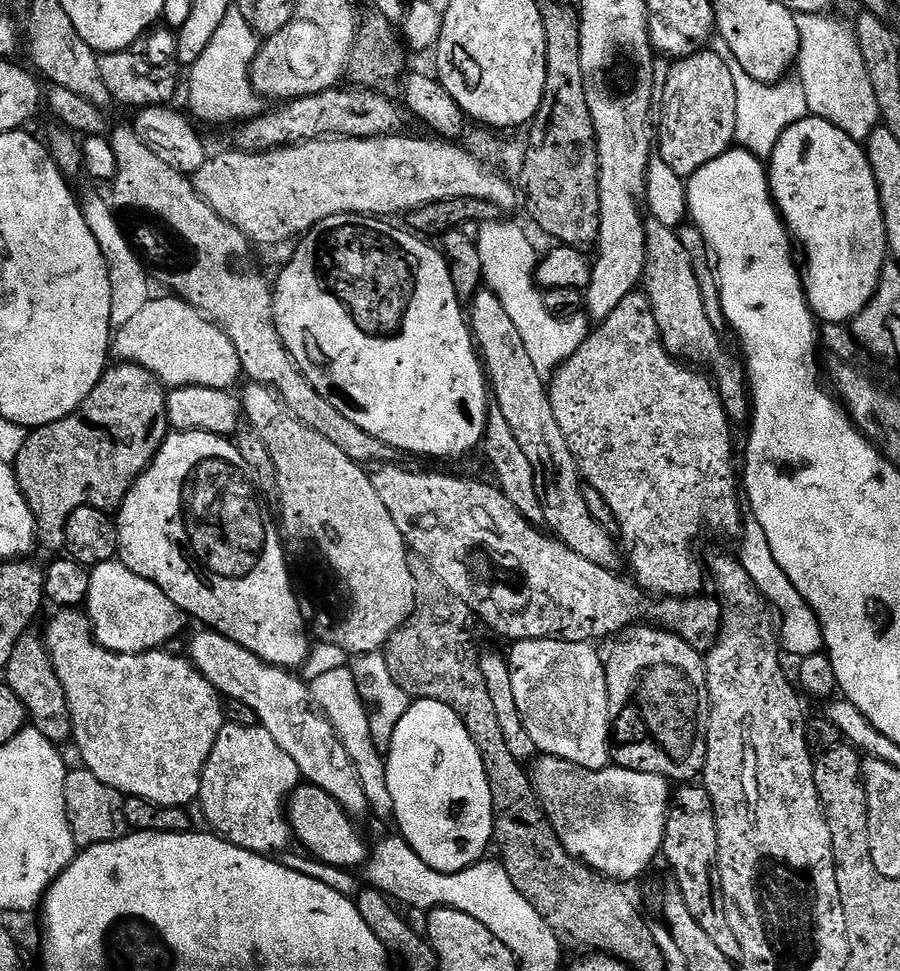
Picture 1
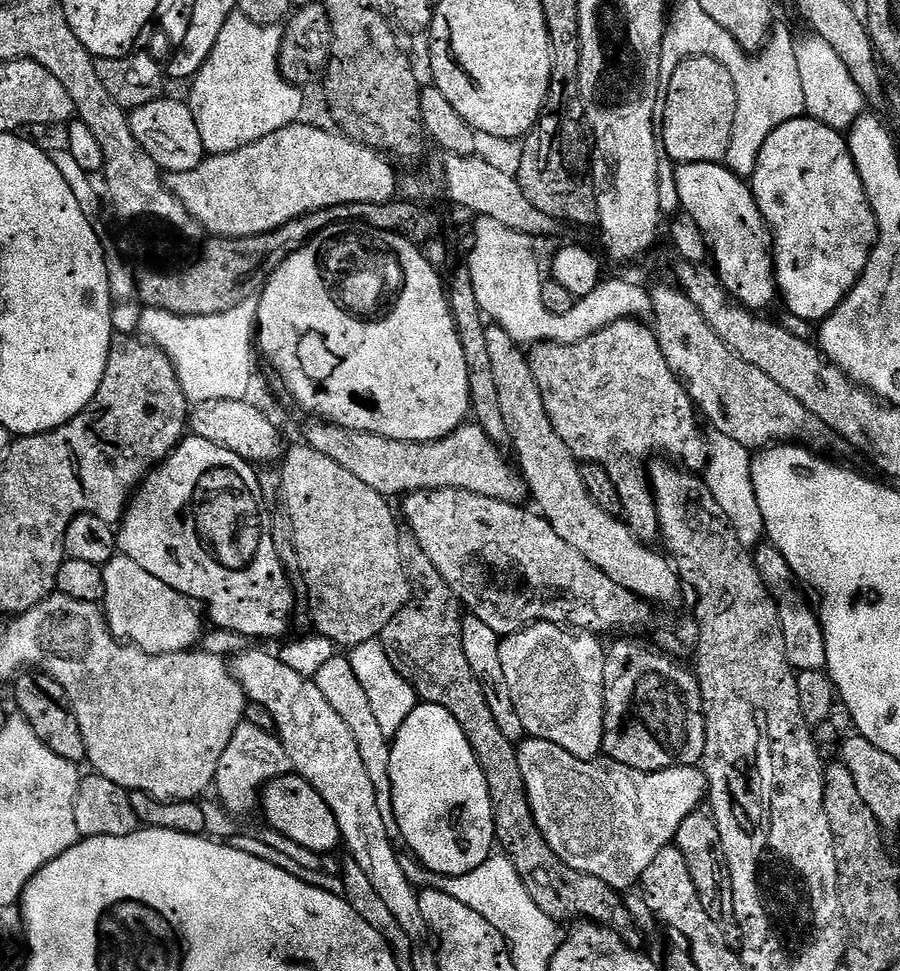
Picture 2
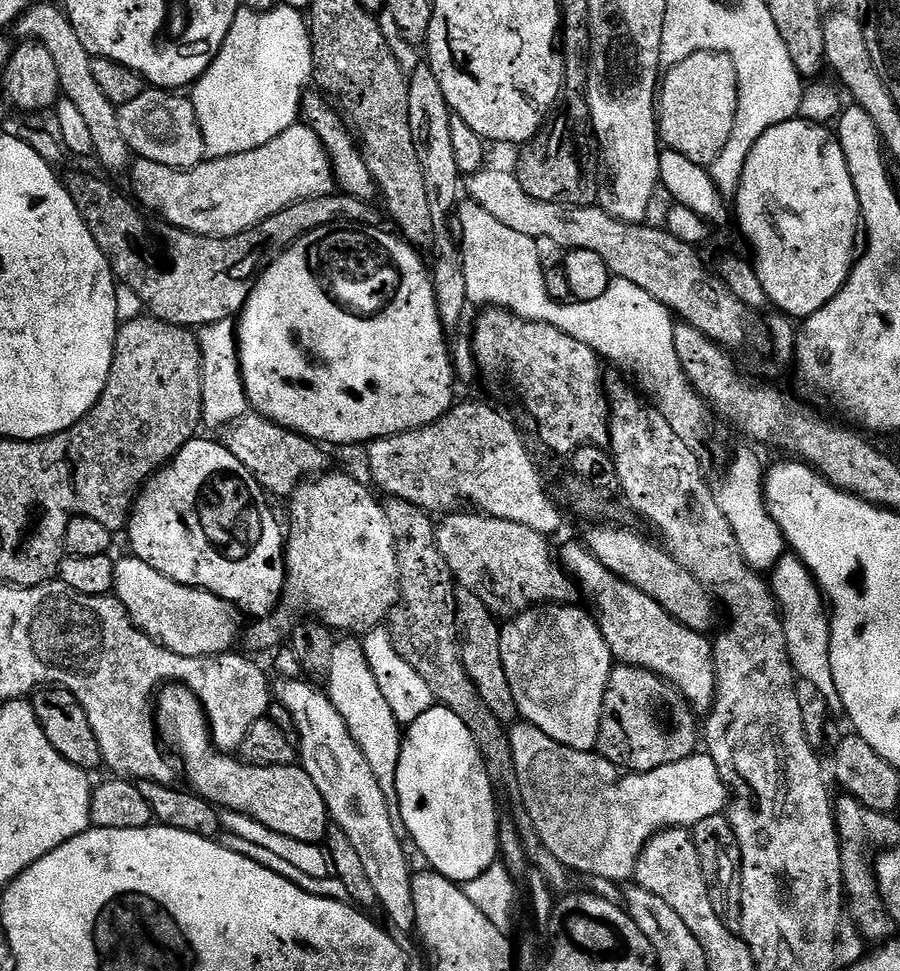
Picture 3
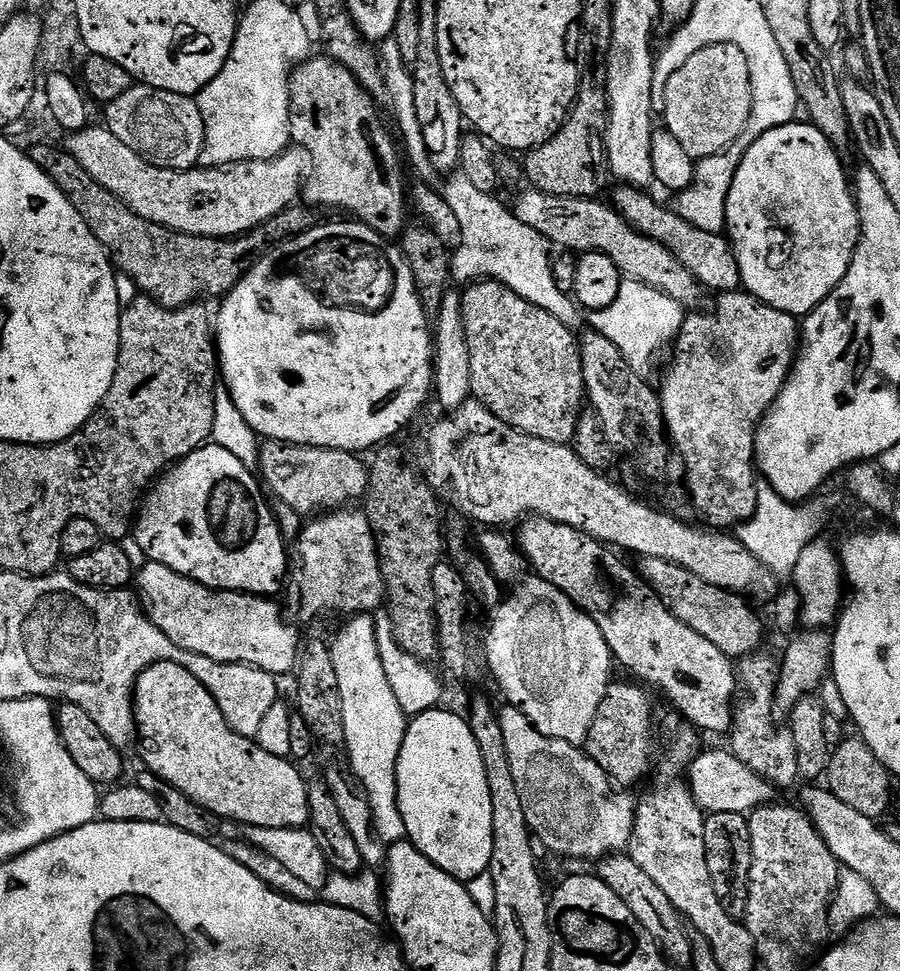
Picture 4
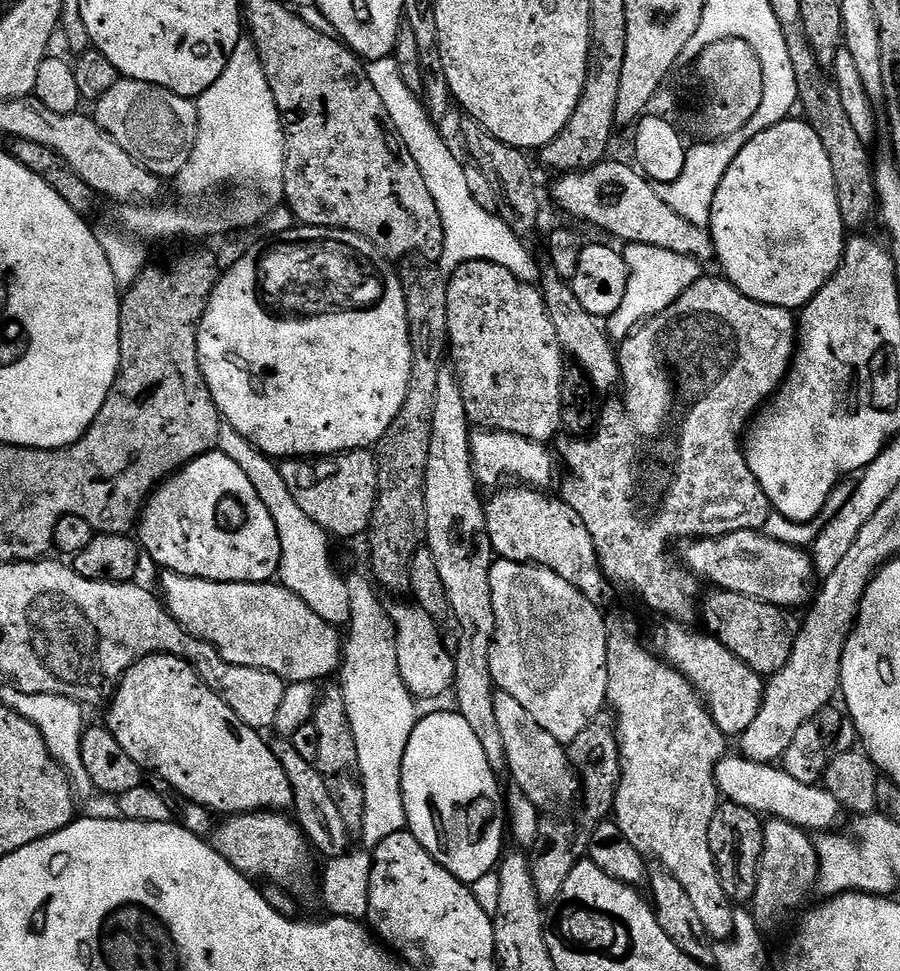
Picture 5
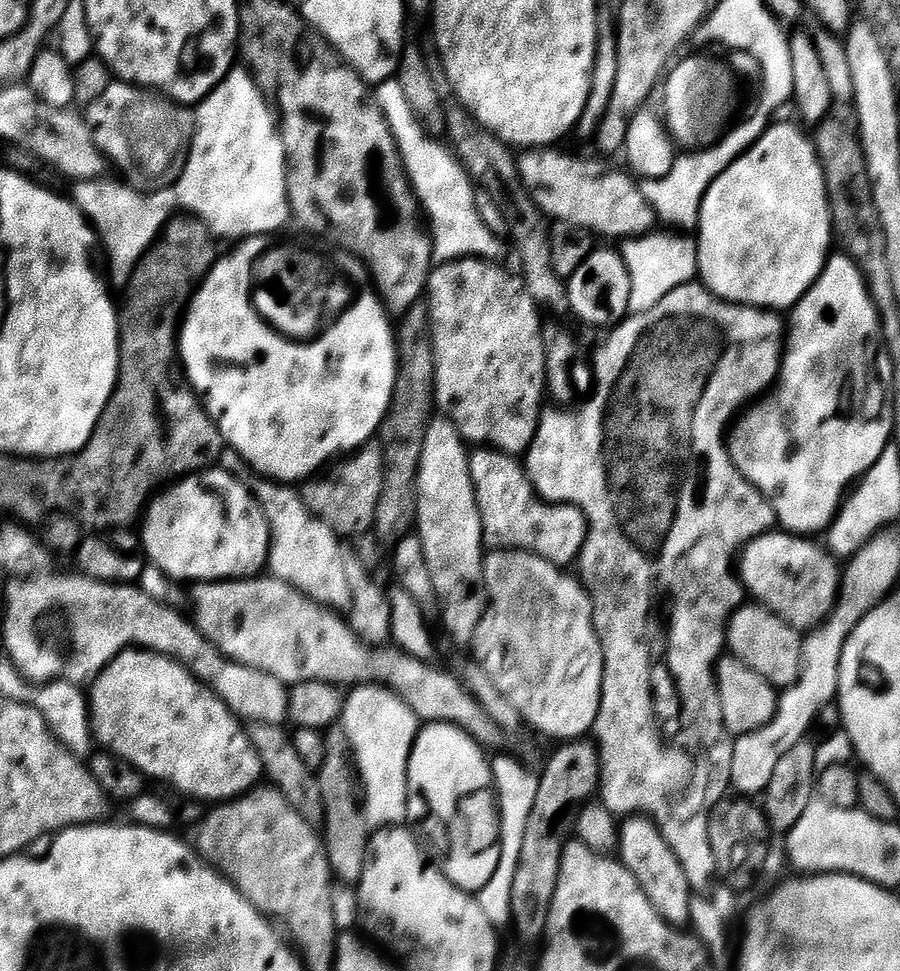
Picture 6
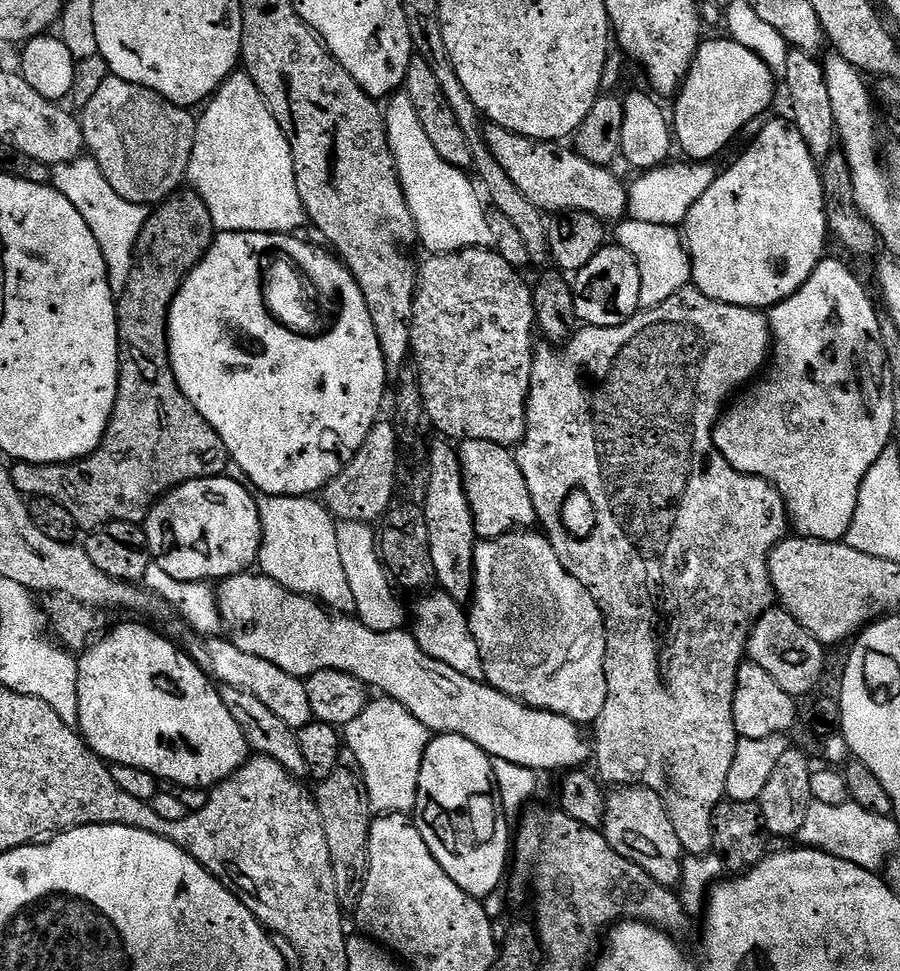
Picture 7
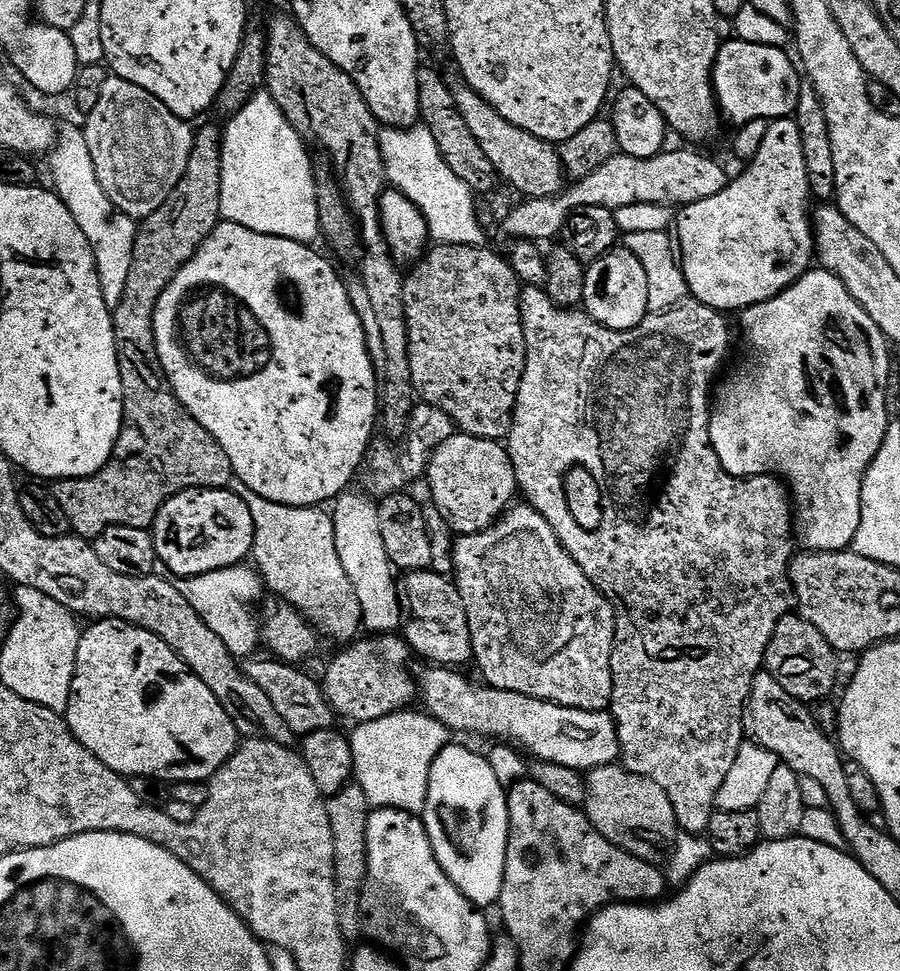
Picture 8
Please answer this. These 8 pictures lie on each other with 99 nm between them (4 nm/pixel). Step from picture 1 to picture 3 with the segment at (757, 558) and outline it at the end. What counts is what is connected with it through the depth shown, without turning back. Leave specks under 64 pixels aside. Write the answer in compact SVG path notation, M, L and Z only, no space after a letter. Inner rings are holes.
M785 554L780 557L780 561L770 573L770 587L773 596L776 597L780 621L784 623L784 633L788 643L788 653L793 670L796 671L799 679L812 683L818 689L818 695L826 698L829 713L843 713L842 698L838 694L838 686L834 686L834 674L830 666L830 638L832 637L832 625L829 613L826 611L826 597L820 590L819 584L809 570L794 554Z

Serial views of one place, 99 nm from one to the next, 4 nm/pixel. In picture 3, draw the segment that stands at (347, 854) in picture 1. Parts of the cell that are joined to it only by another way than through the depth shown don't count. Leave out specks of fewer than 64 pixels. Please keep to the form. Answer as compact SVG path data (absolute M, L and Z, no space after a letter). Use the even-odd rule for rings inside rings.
M184 684L163 685L154 697L154 719L159 739L180 755L191 791L216 805L217 809L248 815L277 834L299 842L319 845L330 827L328 807L318 794L310 774L299 763L250 764L219 751L208 731L208 717L200 699Z

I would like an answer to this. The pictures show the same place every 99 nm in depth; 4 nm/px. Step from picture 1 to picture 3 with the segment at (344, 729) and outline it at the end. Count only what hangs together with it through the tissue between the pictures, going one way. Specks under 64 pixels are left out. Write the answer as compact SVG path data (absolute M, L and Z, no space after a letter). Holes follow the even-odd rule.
M340 638L335 641L326 677L328 697L331 698L338 714L342 714L354 742L358 742L362 754L366 754L366 762L370 762L370 770L374 770L378 786L382 786L386 810L390 810L390 822L394 822L394 834L403 837L404 823L396 793L396 770L402 743L402 725L394 718L386 698L382 698L382 690L378 690L378 682L374 682L374 674L366 662L364 646L359 639Z

